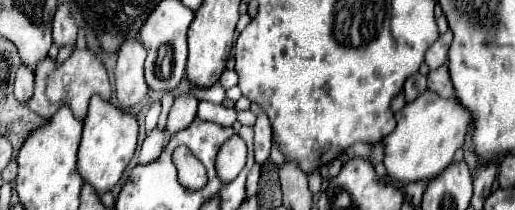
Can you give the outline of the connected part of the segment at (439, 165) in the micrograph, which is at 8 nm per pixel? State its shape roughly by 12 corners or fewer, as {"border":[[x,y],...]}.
{"border":[[424,91],[384,139],[386,173],[430,181],[472,125],[454,97]]}

